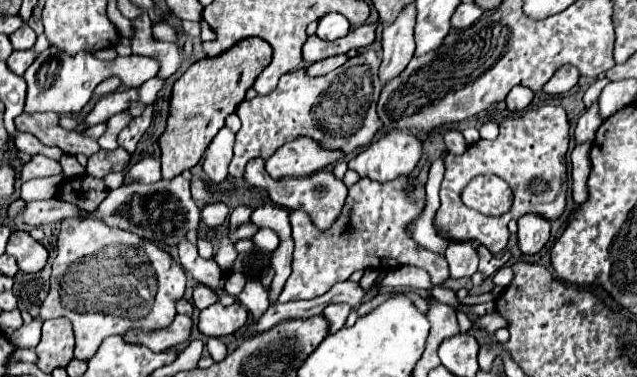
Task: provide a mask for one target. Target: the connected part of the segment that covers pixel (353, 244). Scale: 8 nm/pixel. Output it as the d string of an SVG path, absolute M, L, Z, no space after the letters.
M361 178L357 184L353 184L349 188L347 194L347 202L343 206L341 216L337 218L337 222L331 226L329 232L319 232L311 220L309 214L305 214L303 210L293 210L289 214L291 220L291 228L293 228L293 240L295 240L295 252L293 252L293 272L287 278L277 302L291 302L291 300L311 300L317 298L321 294L325 294L335 282L347 280L355 270L365 270L365 268L375 268L375 270L385 270L389 272L395 266L403 266L403 264L411 264L411 266L419 266L423 270L429 272L431 282L433 284L441 284L443 280L447 280L447 262L445 258L441 258L435 252L427 252L425 248L421 248L415 240L411 240L405 232L405 224L411 222L413 218L417 218L417 214L421 212L425 204L425 188L417 186L415 178L395 178L393 182L373 182L367 178Z

